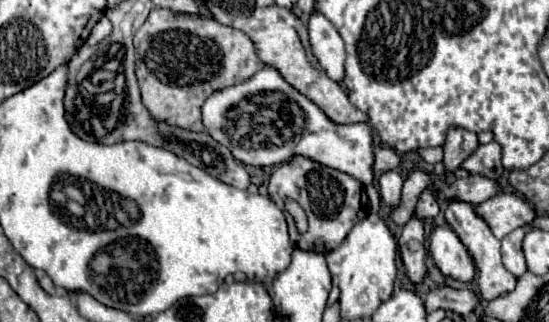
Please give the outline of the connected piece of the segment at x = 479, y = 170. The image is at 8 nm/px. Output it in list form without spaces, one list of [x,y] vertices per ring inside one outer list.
[[[490,141],[488,145],[480,145],[464,163],[460,163],[460,169],[472,173],[472,175],[482,175],[488,179],[500,179],[502,175],[502,163],[500,163],[500,145],[496,141]]]

